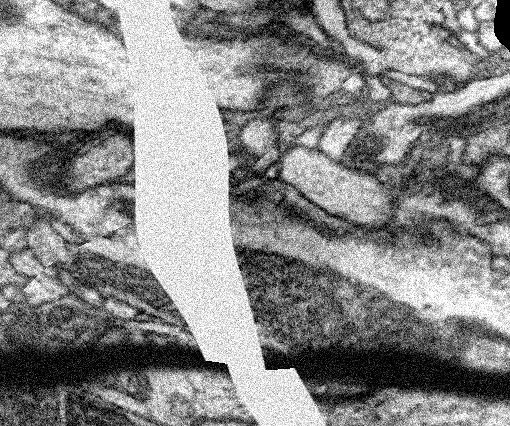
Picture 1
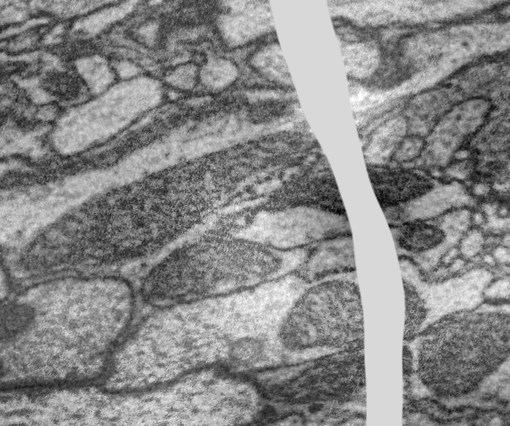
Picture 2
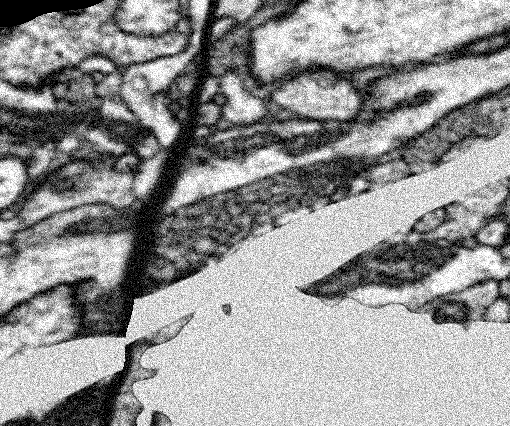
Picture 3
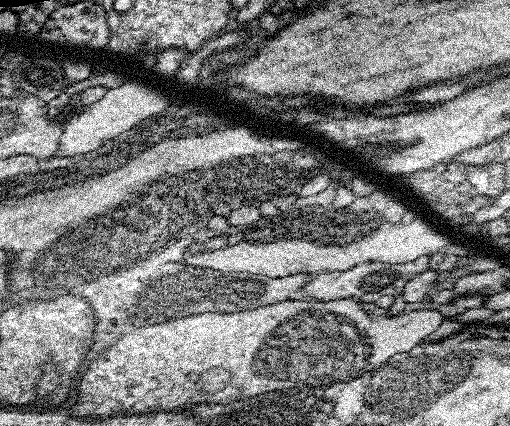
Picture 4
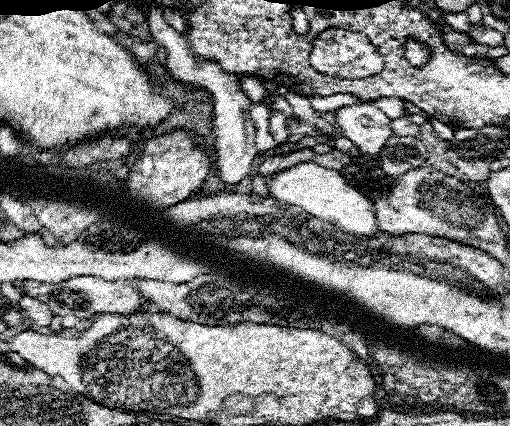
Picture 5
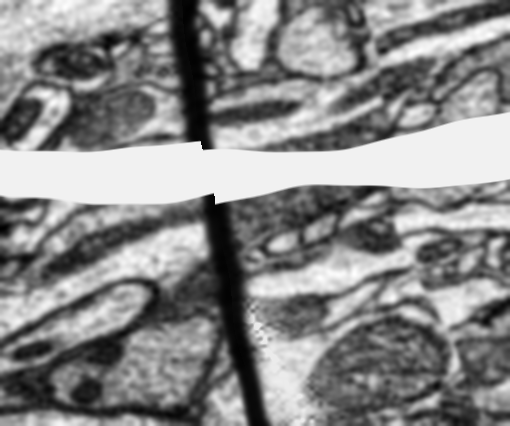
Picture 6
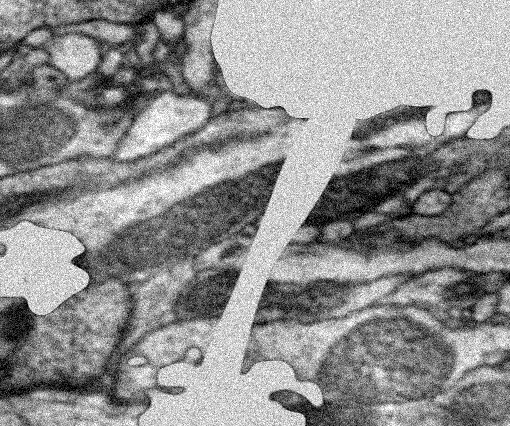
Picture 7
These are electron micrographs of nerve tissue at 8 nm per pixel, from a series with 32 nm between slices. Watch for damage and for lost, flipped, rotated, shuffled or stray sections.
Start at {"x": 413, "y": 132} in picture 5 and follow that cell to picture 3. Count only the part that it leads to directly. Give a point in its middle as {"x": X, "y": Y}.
{"x": 110, "y": 85}

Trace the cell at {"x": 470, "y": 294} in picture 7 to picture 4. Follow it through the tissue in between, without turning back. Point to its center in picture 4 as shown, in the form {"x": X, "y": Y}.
{"x": 368, "y": 282}

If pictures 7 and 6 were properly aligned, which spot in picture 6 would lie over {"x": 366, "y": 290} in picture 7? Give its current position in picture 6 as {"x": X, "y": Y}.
{"x": 350, "y": 297}

